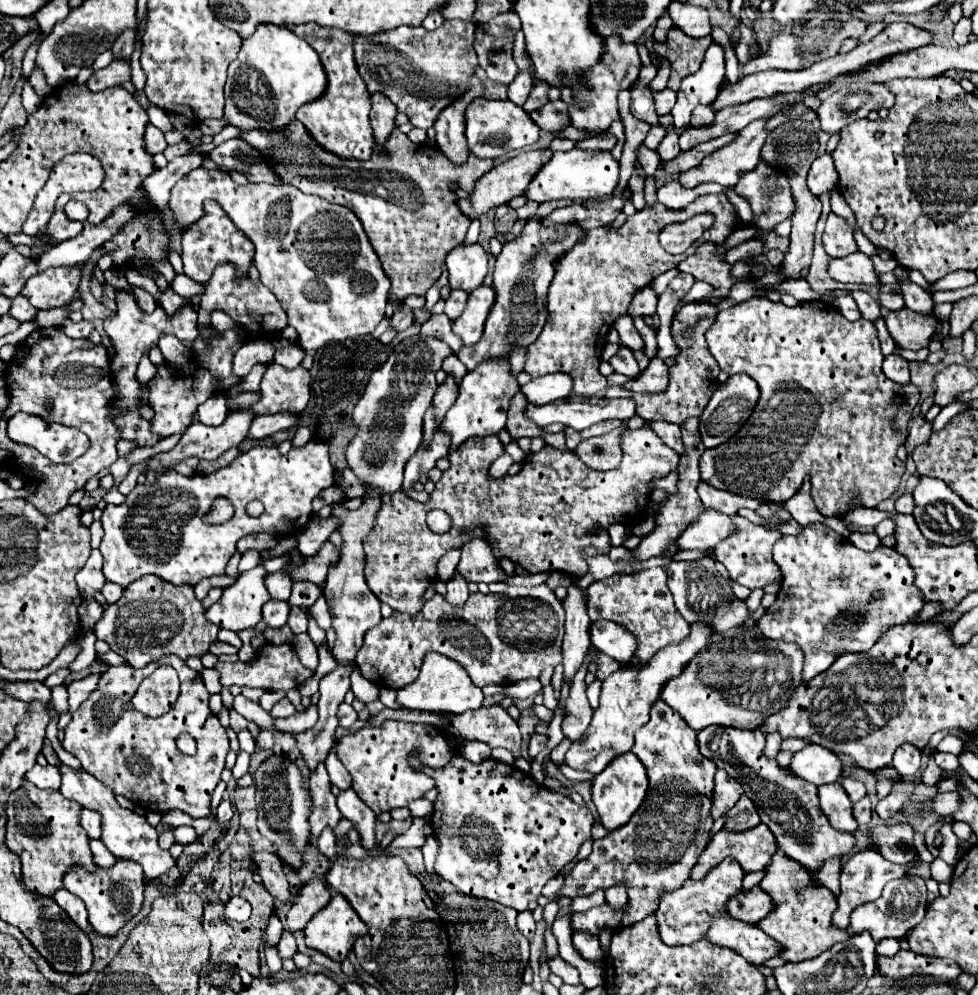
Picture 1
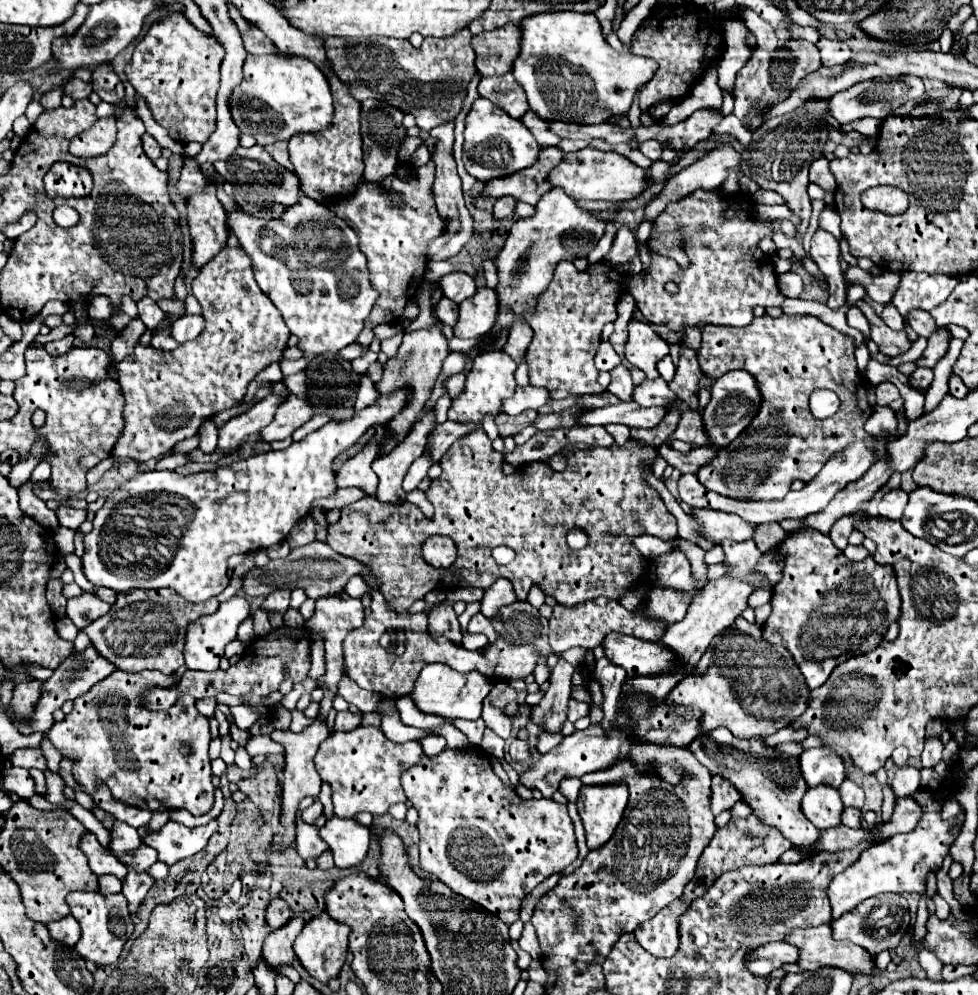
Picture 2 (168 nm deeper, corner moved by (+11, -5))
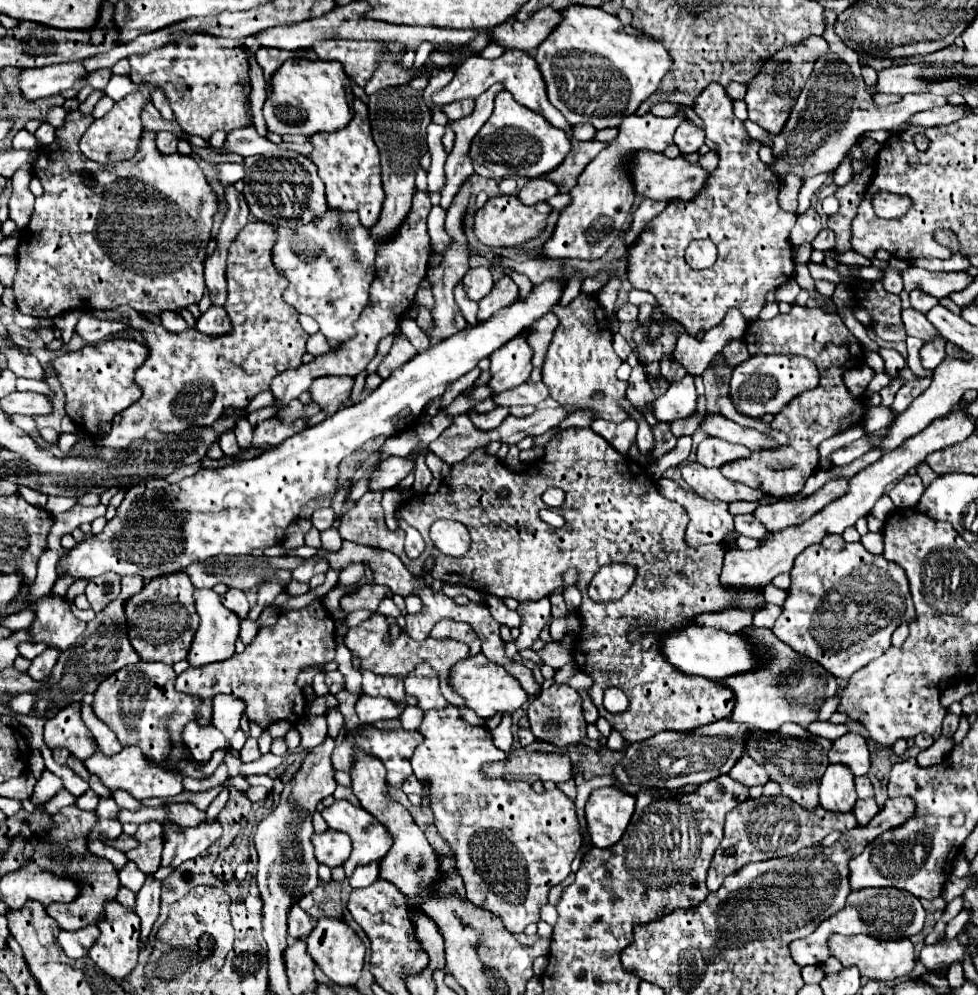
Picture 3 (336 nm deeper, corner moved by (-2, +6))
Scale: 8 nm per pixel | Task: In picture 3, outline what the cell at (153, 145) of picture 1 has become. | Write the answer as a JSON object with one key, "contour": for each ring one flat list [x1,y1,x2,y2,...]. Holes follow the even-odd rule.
{"contour":[[161,131,157,133,157,149,161,155,171,155,171,153,177,153,177,139,173,139,173,135,169,135,169,131]]}

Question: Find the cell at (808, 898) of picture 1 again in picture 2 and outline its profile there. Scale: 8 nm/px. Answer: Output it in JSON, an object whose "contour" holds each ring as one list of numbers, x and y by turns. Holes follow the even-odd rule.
{"contour":[[820,924,820,926,810,926,810,928,792,928,786,936,784,936,786,944,792,944,800,950,798,956,798,966,802,970,818,970,822,966,838,966,844,970,852,970,854,974,870,974,870,968,874,966,874,958,870,954,864,954,864,950,860,950,860,946,856,944,848,944,848,942,840,942,832,936,832,928,830,924]]}

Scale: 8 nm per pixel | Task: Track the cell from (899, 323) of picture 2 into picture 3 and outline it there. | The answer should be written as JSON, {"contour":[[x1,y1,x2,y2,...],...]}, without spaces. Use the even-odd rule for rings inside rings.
{"contour":[[905,309,903,311,903,323,905,323,905,331,907,335,911,337,917,337,917,339,923,339,925,343,933,341,939,337,937,329,933,327,933,331,927,331,929,329,929,321,923,313,915,311,915,309]]}

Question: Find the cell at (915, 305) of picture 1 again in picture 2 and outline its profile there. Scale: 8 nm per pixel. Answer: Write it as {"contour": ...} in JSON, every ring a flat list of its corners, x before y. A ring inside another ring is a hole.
{"contour":[[910,310,910,314,906,316,906,324,918,334,918,336,930,336,936,330,936,324,932,320,932,316,926,310]]}

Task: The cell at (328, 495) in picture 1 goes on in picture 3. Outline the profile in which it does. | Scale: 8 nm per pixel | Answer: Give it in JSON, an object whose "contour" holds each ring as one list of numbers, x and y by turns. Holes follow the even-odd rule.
{"contour":[[389,457,381,463,381,467,373,473,369,489,371,491,385,491,393,489,397,483,401,483,411,471,415,469,413,459,401,459,401,457]]}

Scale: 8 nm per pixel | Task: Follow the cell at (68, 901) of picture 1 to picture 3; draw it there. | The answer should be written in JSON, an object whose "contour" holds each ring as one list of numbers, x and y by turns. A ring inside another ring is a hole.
{"contour":[[83,927,81,931,61,931,59,943,67,957,81,959,87,955,89,947,93,947,97,937,99,937,99,927]]}

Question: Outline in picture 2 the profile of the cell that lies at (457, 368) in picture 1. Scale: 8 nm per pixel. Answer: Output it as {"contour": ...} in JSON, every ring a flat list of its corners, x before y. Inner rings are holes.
{"contour":[[460,372,460,374,448,376,446,382,444,382,444,386,446,386,446,392,450,394,450,398,456,398,456,394,460,394,460,390,464,388,464,374]]}

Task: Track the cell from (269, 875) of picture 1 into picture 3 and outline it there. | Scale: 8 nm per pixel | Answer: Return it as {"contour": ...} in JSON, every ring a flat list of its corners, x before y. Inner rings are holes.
{"contour":[[297,905,289,911,289,937,291,939,305,939,313,931,313,919]]}

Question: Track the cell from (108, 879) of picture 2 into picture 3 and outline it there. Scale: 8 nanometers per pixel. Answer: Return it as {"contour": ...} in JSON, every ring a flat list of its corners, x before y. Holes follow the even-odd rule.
{"contour":[[121,887,121,889,119,889,117,901,119,901,125,909,129,909,129,911,133,911,133,907,135,907,135,895,133,895,133,891,129,891,127,887]]}

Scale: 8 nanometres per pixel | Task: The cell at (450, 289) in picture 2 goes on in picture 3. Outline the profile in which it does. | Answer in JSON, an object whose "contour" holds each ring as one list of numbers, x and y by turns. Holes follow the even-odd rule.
{"contour":[[487,267,469,269,467,275,463,277,463,285,465,285,465,293,471,301,481,301,493,289,491,269,487,269]]}

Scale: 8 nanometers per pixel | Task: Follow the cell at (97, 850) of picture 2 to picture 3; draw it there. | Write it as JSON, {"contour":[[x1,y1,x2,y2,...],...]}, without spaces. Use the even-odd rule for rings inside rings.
{"contour":[[127,863,121,871,119,871,119,877,121,877,121,885,131,889,133,893,139,893,139,889,143,887,145,883,145,875,141,875,141,871,137,869,135,863]]}

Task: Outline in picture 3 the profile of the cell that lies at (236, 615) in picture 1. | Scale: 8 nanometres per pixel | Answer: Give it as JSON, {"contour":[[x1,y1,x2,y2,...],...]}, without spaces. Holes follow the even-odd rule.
{"contour":[[195,589,195,607,201,617,201,623,199,623,199,629,197,629,195,639,191,643,187,663,191,667,201,667,207,663,229,659,235,653,235,639,239,635,237,615,221,603,221,597,213,589]]}

